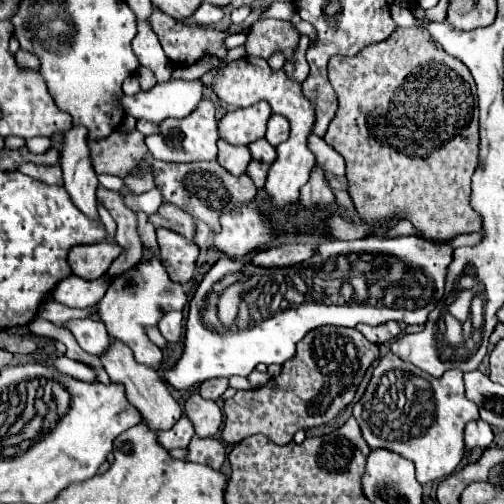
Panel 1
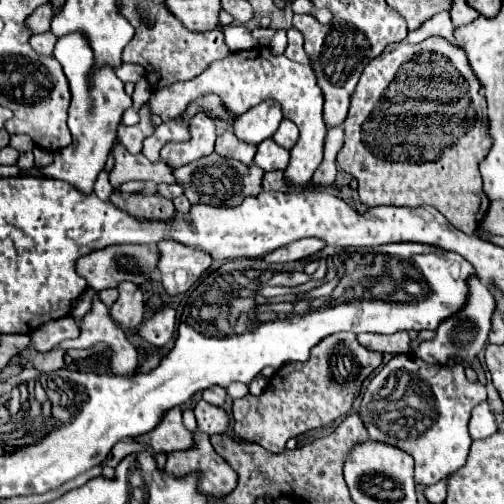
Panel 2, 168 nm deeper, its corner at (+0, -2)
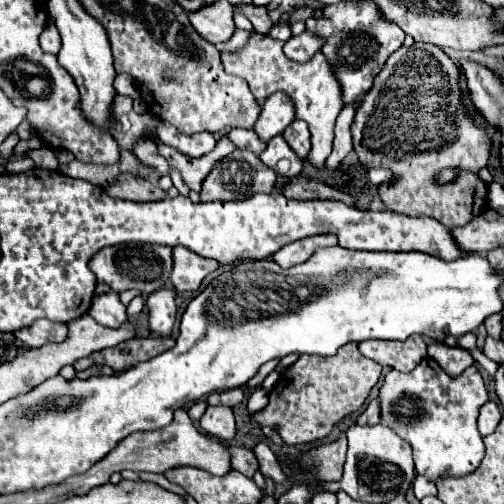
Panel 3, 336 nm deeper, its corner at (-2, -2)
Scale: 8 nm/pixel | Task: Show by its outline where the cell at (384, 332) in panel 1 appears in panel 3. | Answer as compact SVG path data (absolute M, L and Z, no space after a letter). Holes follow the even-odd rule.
M412 335L406 341L362 341L358 349L364 357L392 367L398 371L412 371L426 357L426 343L420 335Z

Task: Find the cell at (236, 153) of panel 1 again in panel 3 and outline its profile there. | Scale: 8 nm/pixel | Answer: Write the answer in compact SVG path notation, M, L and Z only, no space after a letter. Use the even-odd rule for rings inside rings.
M232 129L228 133L228 137L234 141L234 145L238 149L248 149L256 155L260 155L266 149L266 143L262 143L262 139L258 139L254 129Z

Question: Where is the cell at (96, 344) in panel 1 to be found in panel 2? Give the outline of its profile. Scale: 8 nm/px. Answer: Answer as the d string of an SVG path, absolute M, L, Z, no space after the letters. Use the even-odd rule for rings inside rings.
M70 315L56 319L56 321L48 321L48 323L44 323L44 327L38 327L36 331L32 331L34 349L38 349L38 351L50 351L60 341L78 339L78 335L80 335L78 321Z

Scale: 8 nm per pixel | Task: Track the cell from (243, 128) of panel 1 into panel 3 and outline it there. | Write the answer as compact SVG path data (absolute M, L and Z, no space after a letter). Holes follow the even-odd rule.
M274 93L270 95L264 105L262 113L254 125L254 131L260 135L262 141L270 141L278 133L284 133L284 129L294 121L294 103L286 93Z

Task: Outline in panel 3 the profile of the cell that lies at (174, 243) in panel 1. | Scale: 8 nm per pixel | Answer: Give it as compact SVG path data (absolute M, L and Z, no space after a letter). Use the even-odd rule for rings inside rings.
M174 247L174 269L172 269L172 285L176 291L198 291L204 277L218 269L218 261L202 259L194 255L186 247Z

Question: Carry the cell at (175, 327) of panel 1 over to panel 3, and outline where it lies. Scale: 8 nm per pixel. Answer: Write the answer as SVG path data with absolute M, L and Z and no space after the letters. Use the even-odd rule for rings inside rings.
M164 287L152 293L146 301L150 329L156 335L168 337L176 321L176 291L174 287Z

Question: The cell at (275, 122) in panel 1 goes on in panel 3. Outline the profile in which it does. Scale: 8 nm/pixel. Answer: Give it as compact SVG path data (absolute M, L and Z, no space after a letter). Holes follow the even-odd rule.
M296 119L284 131L284 137L286 137L288 145L296 151L296 155L300 155L300 159L306 159L306 155L310 153L310 131L308 131L308 123Z

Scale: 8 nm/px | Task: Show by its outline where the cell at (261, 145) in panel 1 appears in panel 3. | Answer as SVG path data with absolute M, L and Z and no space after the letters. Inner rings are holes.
M276 135L268 141L268 147L260 155L260 159L268 167L274 167L274 171L278 175L286 175L286 177L300 175L302 165L304 165L304 161L290 149L290 145L286 143L286 139L282 135Z

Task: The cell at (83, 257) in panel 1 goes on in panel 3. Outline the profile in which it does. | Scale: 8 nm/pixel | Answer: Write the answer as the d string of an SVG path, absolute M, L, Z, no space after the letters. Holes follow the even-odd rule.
M112 245L106 249L100 249L92 261L90 269L98 277L98 281L104 281L112 287L112 291L122 293L126 289L140 289L142 293L150 295L158 289L162 289L170 281L172 273L172 247L166 245Z

